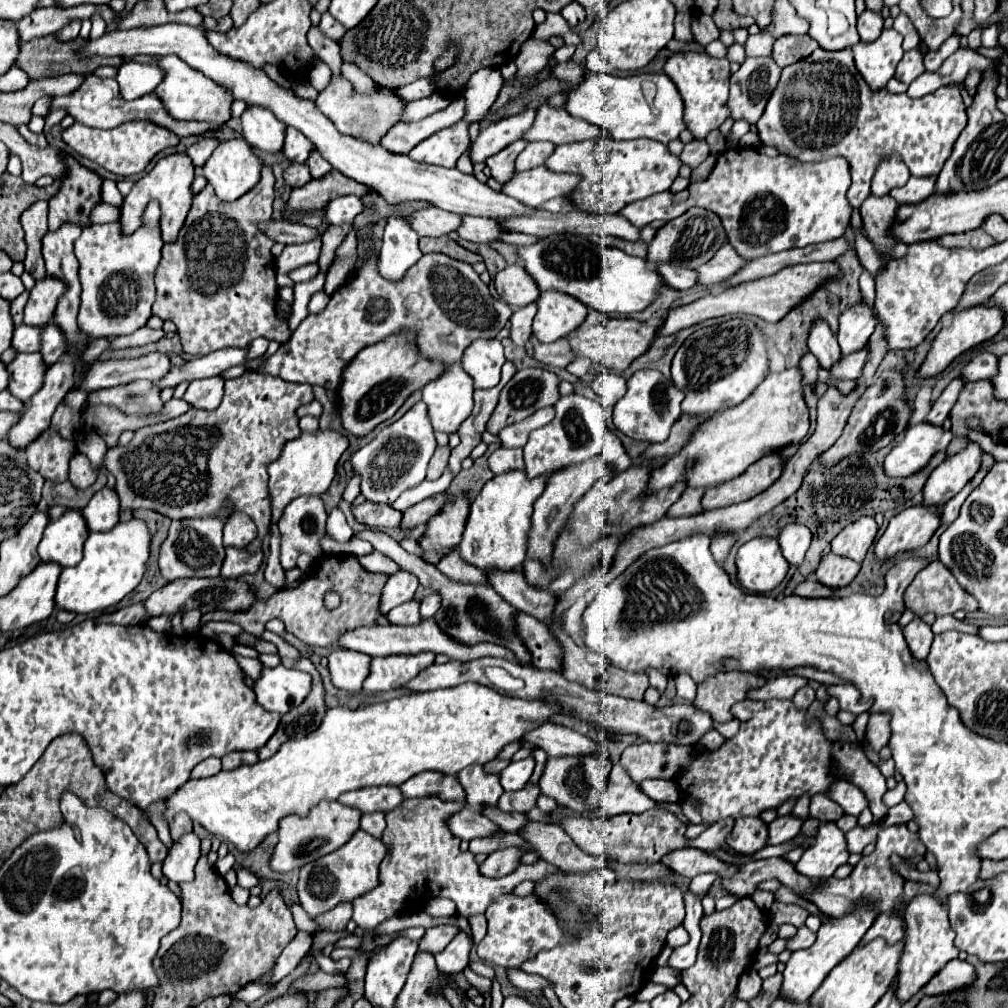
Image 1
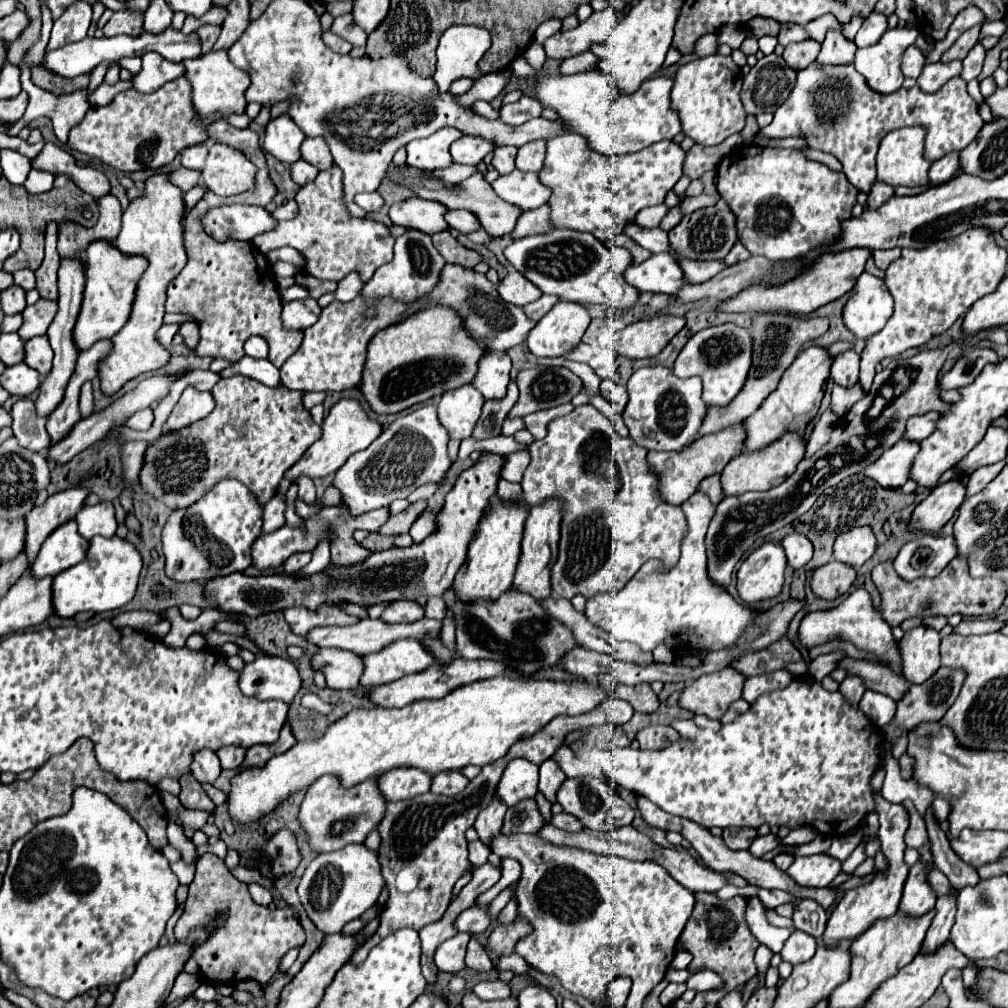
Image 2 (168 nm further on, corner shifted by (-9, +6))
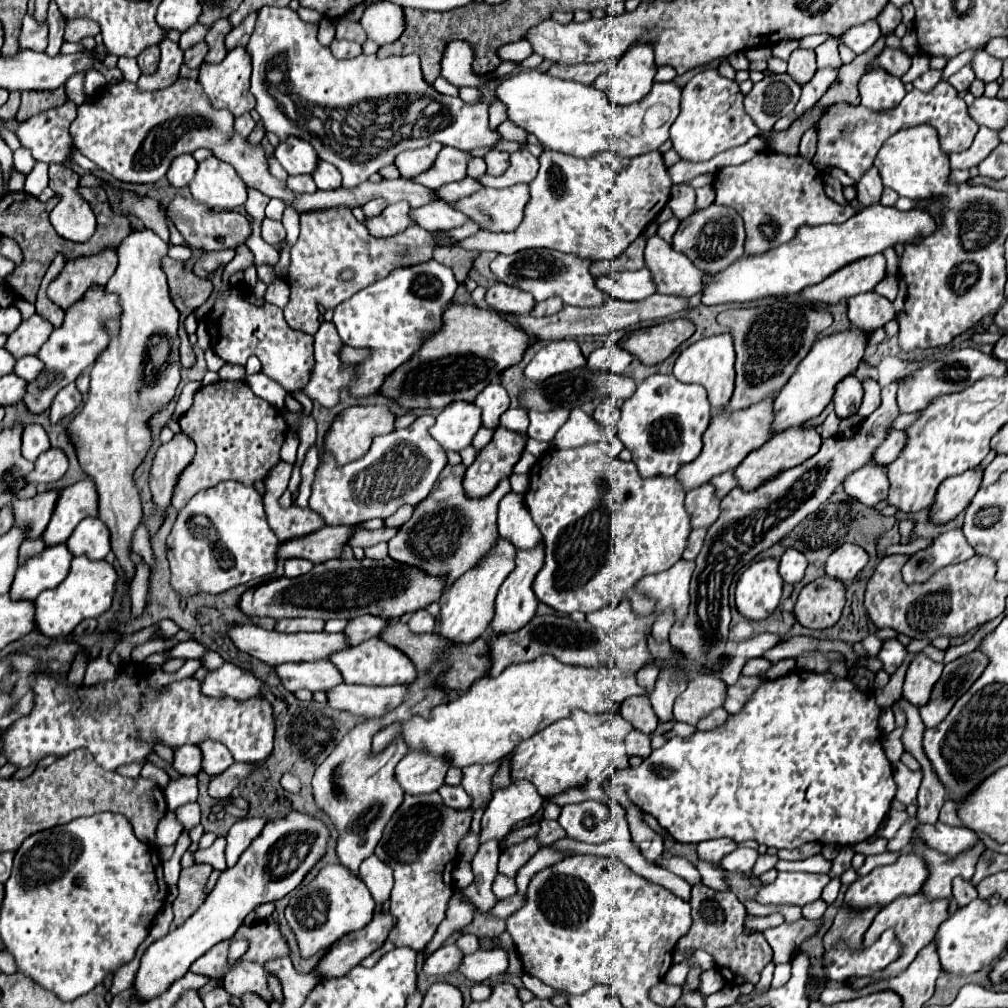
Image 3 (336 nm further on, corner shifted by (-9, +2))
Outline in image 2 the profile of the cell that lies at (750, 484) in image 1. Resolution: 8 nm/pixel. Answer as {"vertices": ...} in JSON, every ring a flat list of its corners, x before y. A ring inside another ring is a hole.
{"vertices":[[790,433,790,435,782,435,782,439,776,439,770,447,766,447,766,451,758,451,754,455,738,455,734,457,722,471,722,489,724,495,742,495,746,491,768,491,772,487,778,487,780,483,784,483,784,479,788,479,798,463,804,457,804,443,806,439,798,433]]}

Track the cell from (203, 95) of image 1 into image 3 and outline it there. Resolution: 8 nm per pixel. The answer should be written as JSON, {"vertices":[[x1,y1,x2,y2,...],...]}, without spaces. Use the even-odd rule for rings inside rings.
{"vertices":[[234,47,218,65,200,67,200,85,218,109,228,109,236,117,250,113,256,105,250,93,252,63,246,47]]}

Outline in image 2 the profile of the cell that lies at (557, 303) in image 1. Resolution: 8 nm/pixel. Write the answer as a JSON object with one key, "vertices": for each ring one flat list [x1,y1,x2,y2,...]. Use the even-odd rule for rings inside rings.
{"vertices":[[558,301,528,333,526,345,538,357,562,357,576,347,590,323,586,307]]}

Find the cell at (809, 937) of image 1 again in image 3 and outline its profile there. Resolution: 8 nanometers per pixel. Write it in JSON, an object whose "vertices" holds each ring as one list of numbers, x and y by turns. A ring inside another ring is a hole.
{"vertices":[[786,963,786,965,778,965,778,967,774,969,774,979,772,979,770,989,778,989,778,987,782,987,788,979,790,979,790,963]]}

